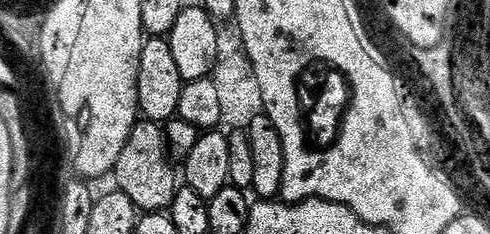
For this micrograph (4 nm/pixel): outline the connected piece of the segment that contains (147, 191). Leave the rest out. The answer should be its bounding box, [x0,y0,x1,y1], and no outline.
[114,123,177,214]

